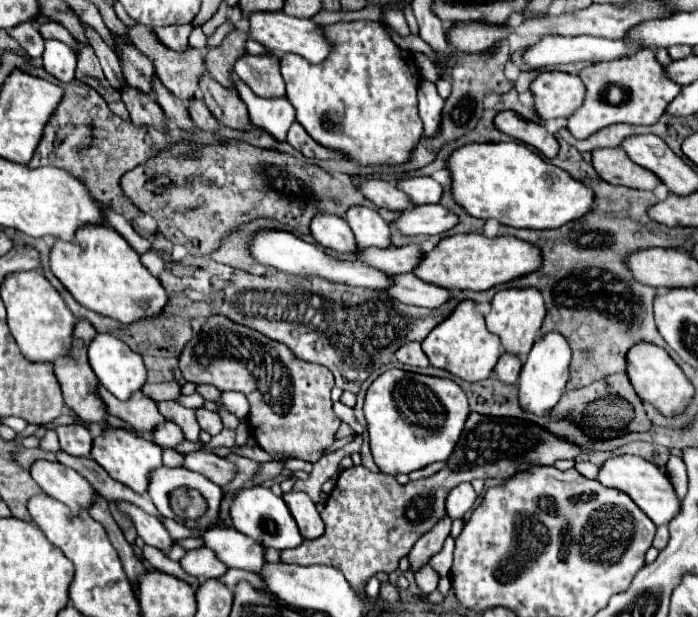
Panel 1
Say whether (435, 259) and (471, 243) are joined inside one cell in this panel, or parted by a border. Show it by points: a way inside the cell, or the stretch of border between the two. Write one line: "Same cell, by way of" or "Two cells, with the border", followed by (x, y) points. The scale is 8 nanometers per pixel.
Same cell, by way of (453, 247)

